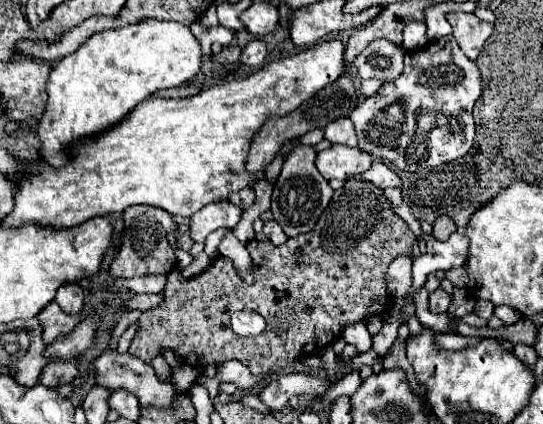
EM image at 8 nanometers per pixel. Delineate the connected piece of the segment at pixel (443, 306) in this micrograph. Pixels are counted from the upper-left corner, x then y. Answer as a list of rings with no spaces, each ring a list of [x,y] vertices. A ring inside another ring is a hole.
[[[436,289],[430,297],[428,297],[428,309],[432,313],[446,313],[450,307],[450,297],[442,291],[442,289]]]

